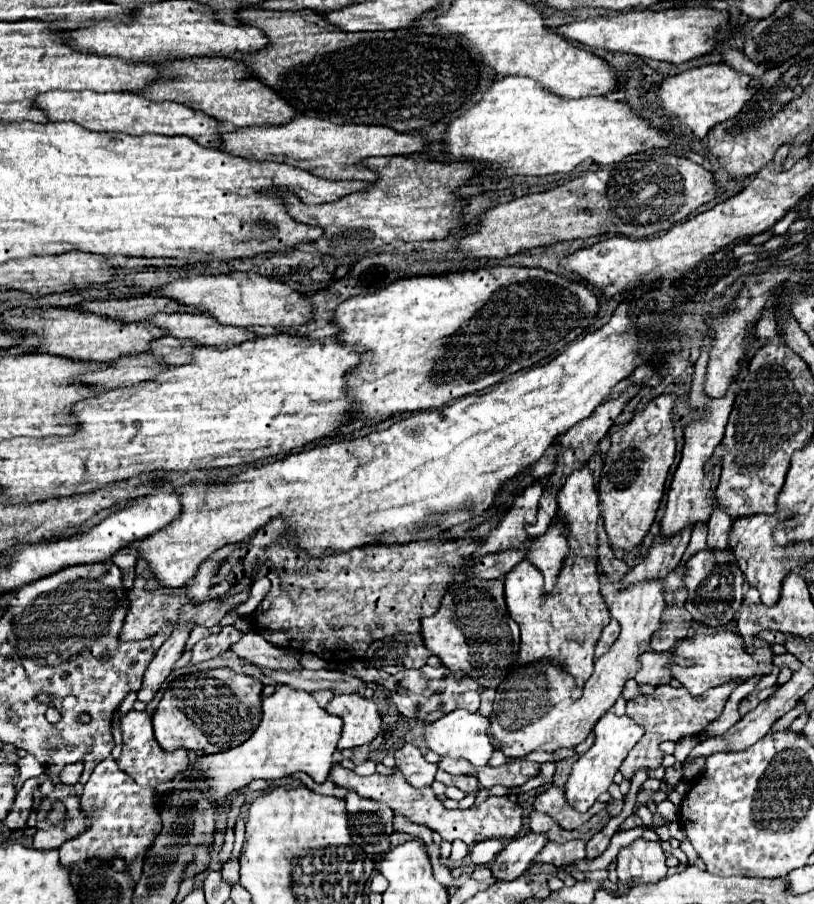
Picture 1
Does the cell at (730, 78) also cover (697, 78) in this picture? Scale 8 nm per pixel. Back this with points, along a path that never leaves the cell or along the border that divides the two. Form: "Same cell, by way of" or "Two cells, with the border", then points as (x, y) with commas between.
Same cell, by way of (698, 79)

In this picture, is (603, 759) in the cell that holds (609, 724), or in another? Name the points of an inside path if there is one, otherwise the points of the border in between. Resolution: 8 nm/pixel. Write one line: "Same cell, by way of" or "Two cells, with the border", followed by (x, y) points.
Same cell, by way of (607, 742)

